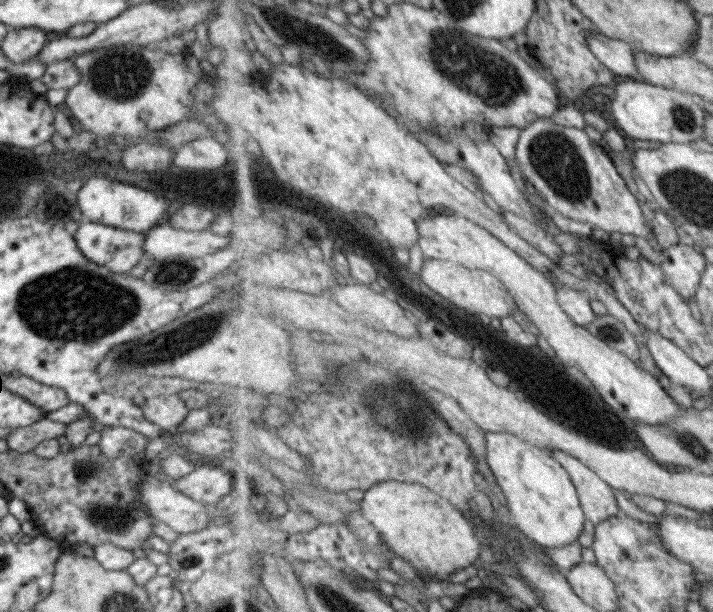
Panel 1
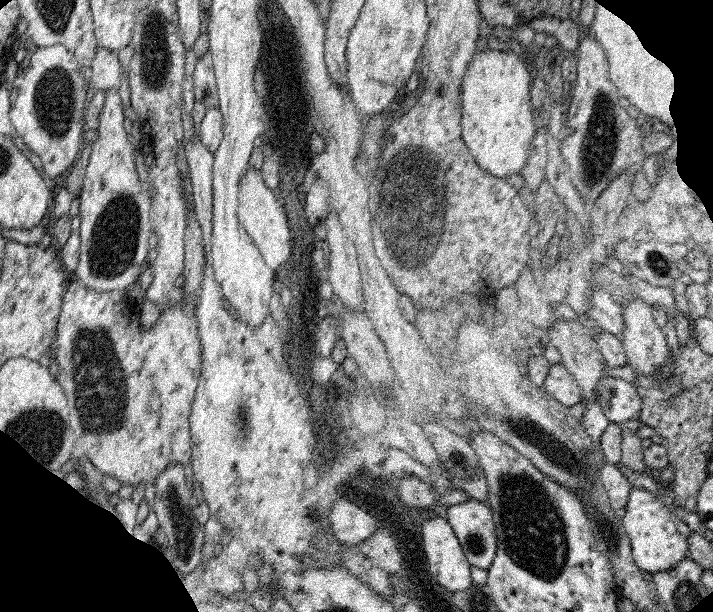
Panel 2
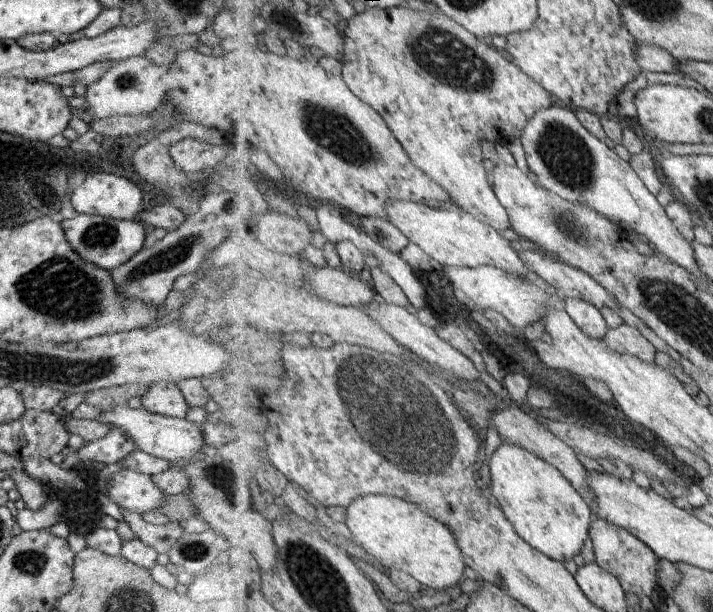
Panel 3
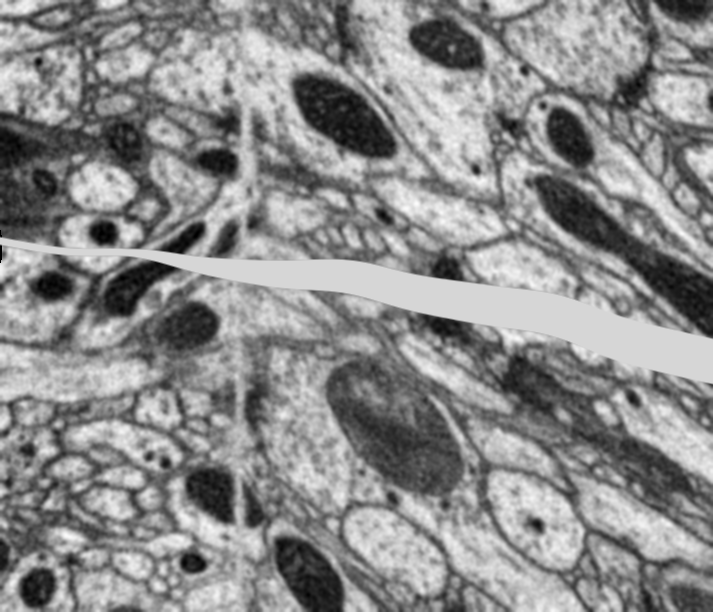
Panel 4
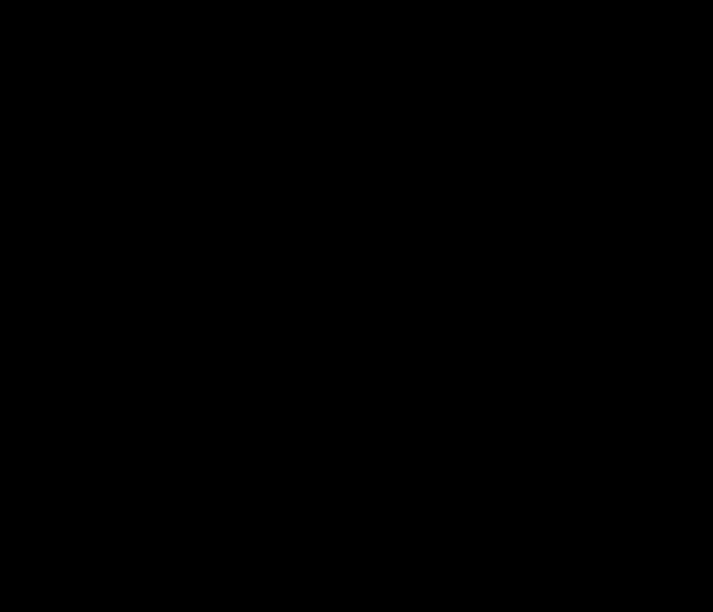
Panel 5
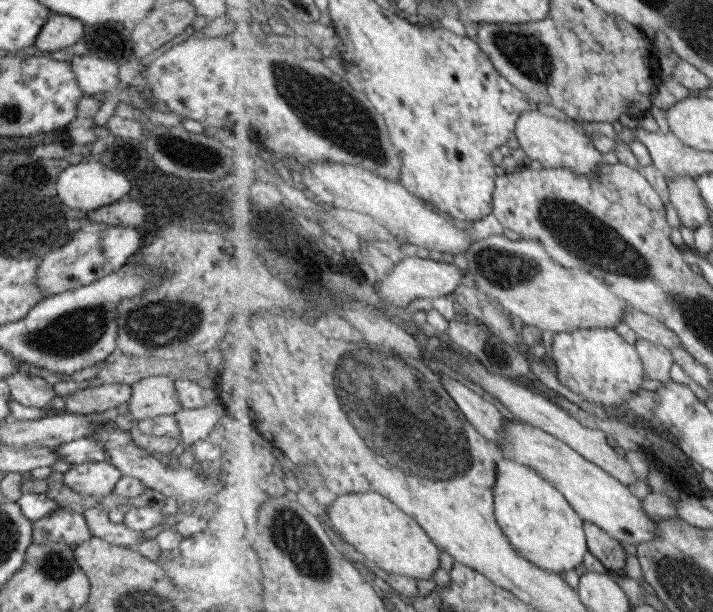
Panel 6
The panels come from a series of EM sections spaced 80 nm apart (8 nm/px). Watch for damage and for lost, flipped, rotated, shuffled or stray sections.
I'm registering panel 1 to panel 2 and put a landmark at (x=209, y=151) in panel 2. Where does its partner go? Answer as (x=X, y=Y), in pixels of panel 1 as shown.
(x=566, y=294)

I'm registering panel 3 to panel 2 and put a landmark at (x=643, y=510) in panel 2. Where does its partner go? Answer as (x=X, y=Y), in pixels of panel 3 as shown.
(x=9, y=408)

